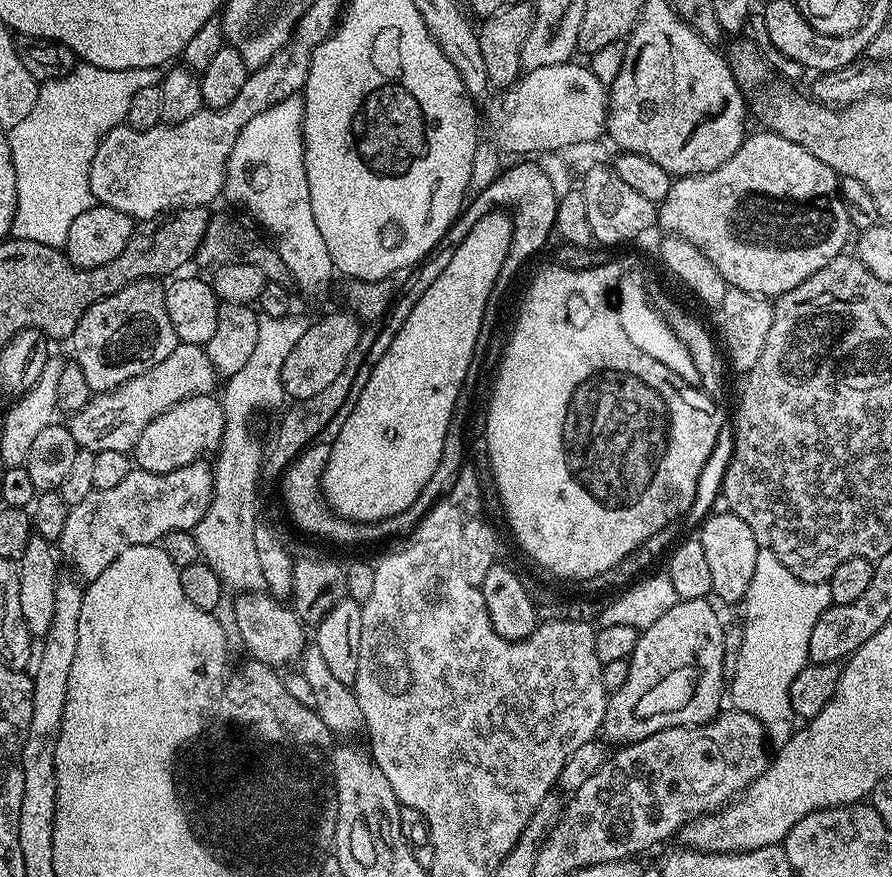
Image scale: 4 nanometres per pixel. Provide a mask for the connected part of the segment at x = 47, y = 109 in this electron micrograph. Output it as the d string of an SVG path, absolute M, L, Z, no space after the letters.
M77 63L70 74L57 80L45 80L34 102L34 110L7 133L14 174L18 186L16 217L11 235L17 240L42 242L42 246L63 249L70 234L70 226L78 214L86 214L94 206L90 170L94 154L102 138L111 128L121 127L130 114L130 100L138 90L157 86L162 79L160 68L131 68L130 70L102 70L93 64Z

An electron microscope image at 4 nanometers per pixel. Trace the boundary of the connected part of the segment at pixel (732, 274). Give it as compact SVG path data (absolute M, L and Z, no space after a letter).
M767 130L759 131L753 136L752 133L745 135L740 149L726 162L722 162L722 166L709 172L695 172L693 176L675 177L670 186L670 194L666 194L666 198L658 206L658 224L659 227L665 228L663 230L665 233L686 238L686 242L694 242L694 246L698 246L698 250L702 250L702 254L706 254L706 258L710 258L710 262L714 262L718 274L722 274L722 278L728 283L729 288L737 288L755 296L779 298L783 292L794 290L802 282L806 282L806 278L810 278L810 274L822 270L822 266L826 266L833 258L845 251L844 243L848 240L850 225L846 206L840 201L840 180L836 171L830 166L826 166L826 162L818 162L818 158L814 158L814 154L810 154L810 150L802 150L802 146L798 146L798 142L790 142Z

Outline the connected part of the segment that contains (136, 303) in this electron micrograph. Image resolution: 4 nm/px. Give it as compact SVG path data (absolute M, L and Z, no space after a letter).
M159 279L136 280L118 290L118 294L99 300L82 316L70 343L76 351L74 362L86 374L93 393L108 392L150 370L162 358L170 358L178 341L170 314L166 314L164 290Z

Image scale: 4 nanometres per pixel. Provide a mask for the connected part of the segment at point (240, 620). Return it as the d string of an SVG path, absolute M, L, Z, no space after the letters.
M241 592L235 597L234 616L236 628L240 631L240 640L248 647L247 655L263 664L281 666L299 661L304 655L306 625L287 603L263 592Z

